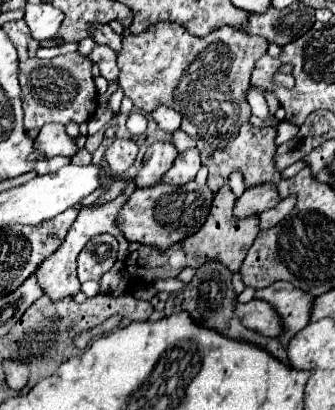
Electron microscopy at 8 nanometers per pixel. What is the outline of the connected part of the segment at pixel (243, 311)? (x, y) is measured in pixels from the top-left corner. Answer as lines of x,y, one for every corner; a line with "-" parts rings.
252,299
248,303
242,303
236,307
236,317
240,317
240,321
246,327
256,329
262,335
276,337
278,333
284,333
282,331
282,319
268,301

